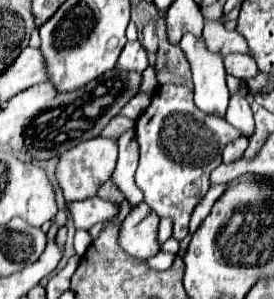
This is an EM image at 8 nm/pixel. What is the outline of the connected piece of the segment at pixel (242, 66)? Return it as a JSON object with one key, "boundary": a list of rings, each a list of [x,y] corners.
{"boundary":[[[242,53],[226,55],[224,67],[226,67],[228,75],[256,75],[256,71],[258,71],[256,61],[250,55],[242,55]]]}

